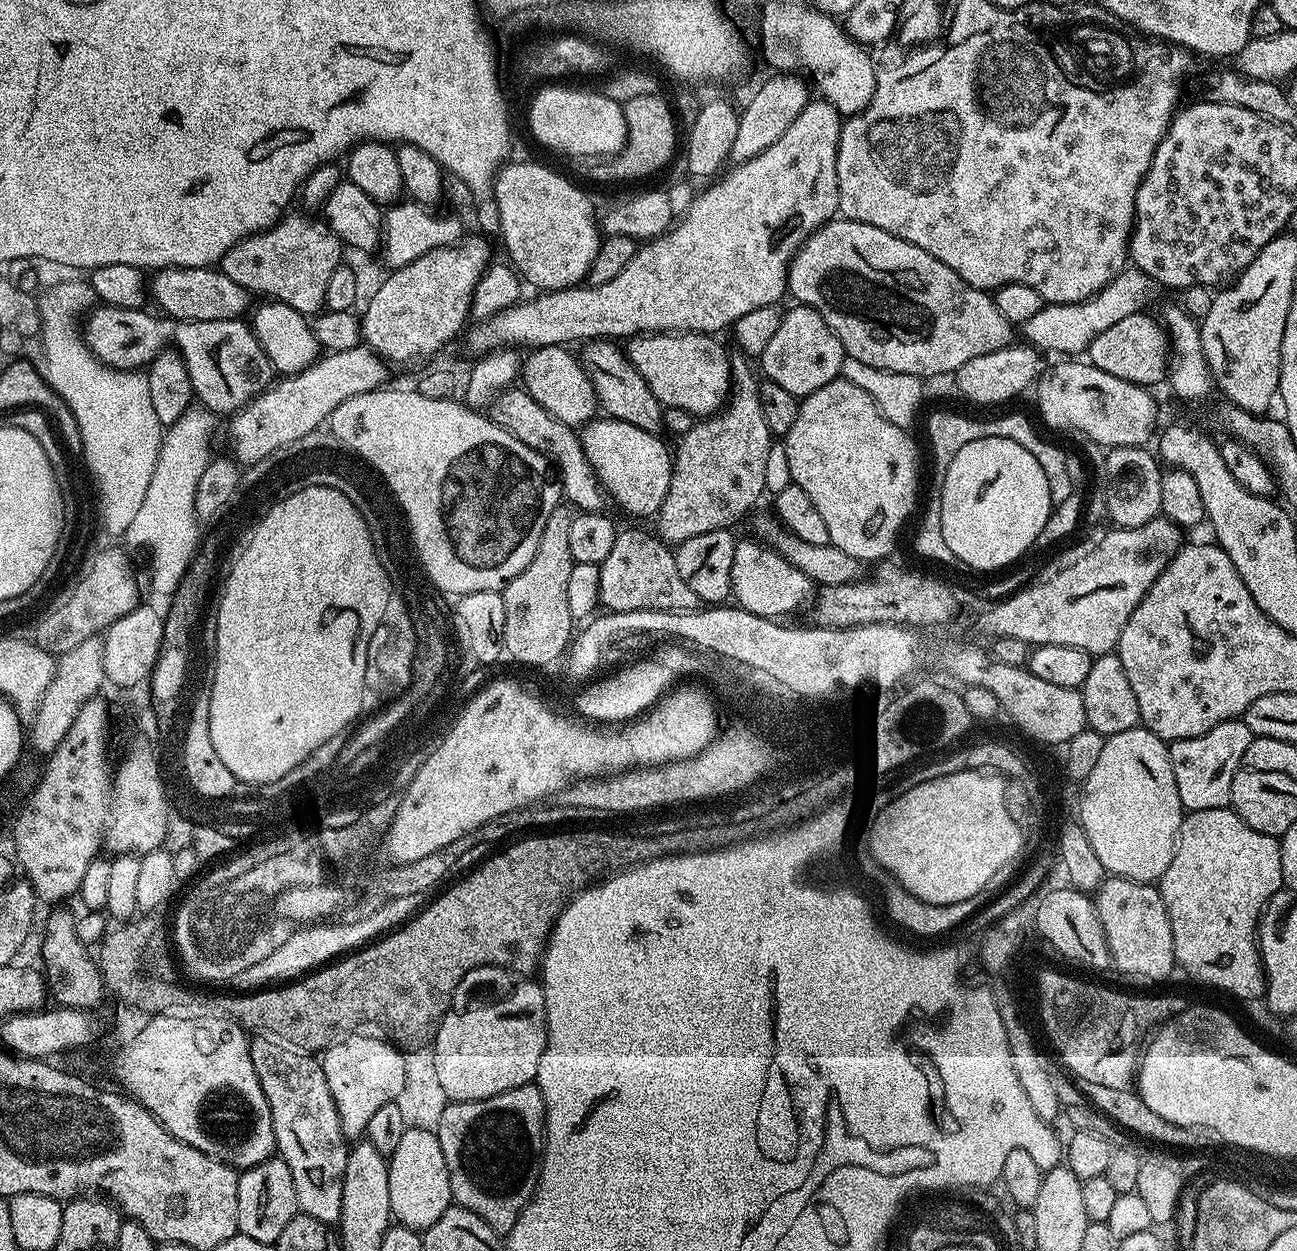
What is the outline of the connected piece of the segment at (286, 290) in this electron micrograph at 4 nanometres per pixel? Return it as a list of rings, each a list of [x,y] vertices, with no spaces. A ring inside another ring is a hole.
[[[285,215],[275,226],[261,230],[251,236],[244,237],[224,255],[222,270],[231,280],[238,282],[249,294],[256,292],[260,298],[271,298],[273,301],[298,310],[303,316],[311,317],[324,308],[326,286],[330,286],[330,278],[336,268],[341,267],[340,251],[342,245],[336,235],[327,227],[304,228],[304,220],[300,216]]]

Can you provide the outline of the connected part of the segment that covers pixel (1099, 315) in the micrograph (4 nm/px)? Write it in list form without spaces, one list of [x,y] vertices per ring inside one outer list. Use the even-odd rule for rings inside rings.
[[[1139,275],[1132,276],[1125,284],[1113,282],[1100,293],[1099,296],[1084,301],[1083,304],[1048,304],[1030,322],[1022,325],[1022,332],[1029,345],[1041,353],[1061,352],[1061,357],[1072,358],[1080,352],[1087,353],[1090,342],[1104,330],[1114,326],[1123,318],[1135,315],[1140,306],[1140,280]]]

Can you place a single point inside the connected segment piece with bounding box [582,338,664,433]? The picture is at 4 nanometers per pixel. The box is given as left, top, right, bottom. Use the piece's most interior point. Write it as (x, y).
(619, 388)

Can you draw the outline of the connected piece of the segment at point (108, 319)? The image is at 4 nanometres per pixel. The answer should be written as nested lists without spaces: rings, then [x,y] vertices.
[[[100,306],[91,313],[91,316],[92,321],[86,324],[86,343],[102,363],[108,364],[112,368],[140,370],[151,365],[152,361],[161,355],[160,347],[163,346],[164,340],[168,340],[172,336],[173,342],[176,343],[177,349],[175,348],[175,351],[183,360],[186,370],[190,374],[195,399],[211,412],[217,414],[235,413],[251,404],[261,392],[273,383],[274,369],[270,358],[261,346],[260,339],[256,337],[255,332],[243,319],[215,320],[214,322],[198,322],[197,324],[180,322],[175,325],[176,329],[172,332],[171,326],[173,327],[173,325],[171,323],[165,322],[163,319],[160,319],[161,321],[155,320],[148,310]]]

